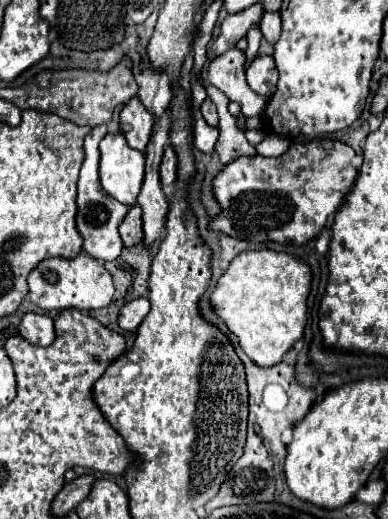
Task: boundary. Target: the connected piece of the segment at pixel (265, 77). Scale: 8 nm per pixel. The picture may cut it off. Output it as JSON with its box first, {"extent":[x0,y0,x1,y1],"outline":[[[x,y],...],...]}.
{"extent":[246,55,278,97],"outline":[[[258,55],[246,69],[246,81],[252,91],[258,95],[270,97],[276,91],[278,83],[278,69],[274,65],[272,55]]]}

